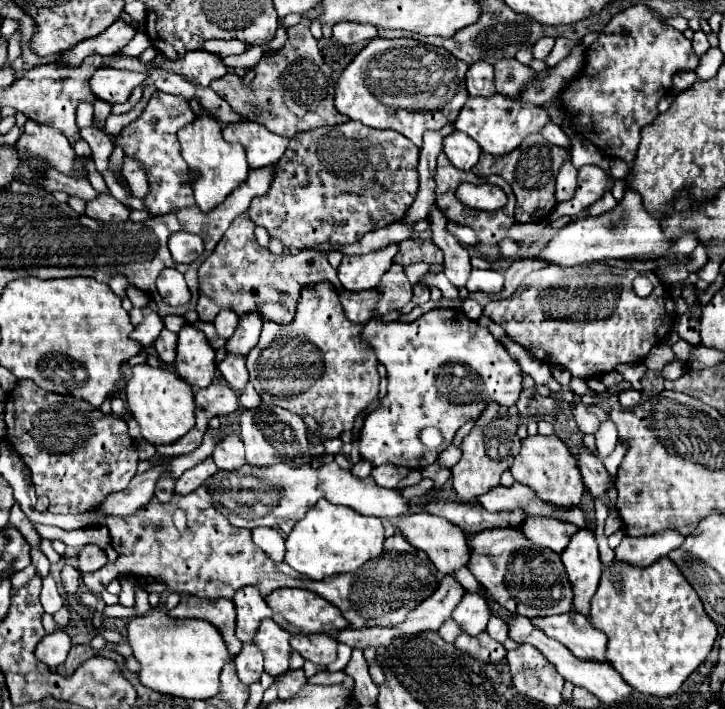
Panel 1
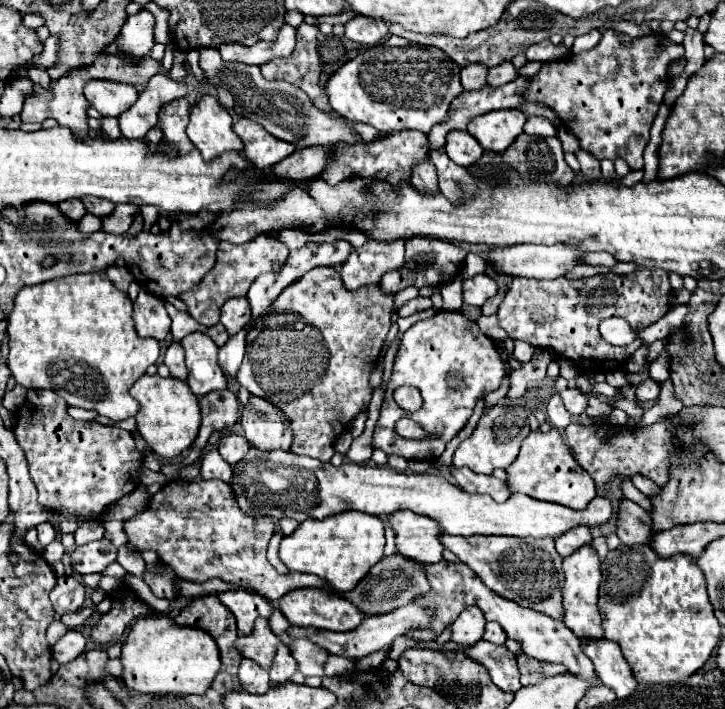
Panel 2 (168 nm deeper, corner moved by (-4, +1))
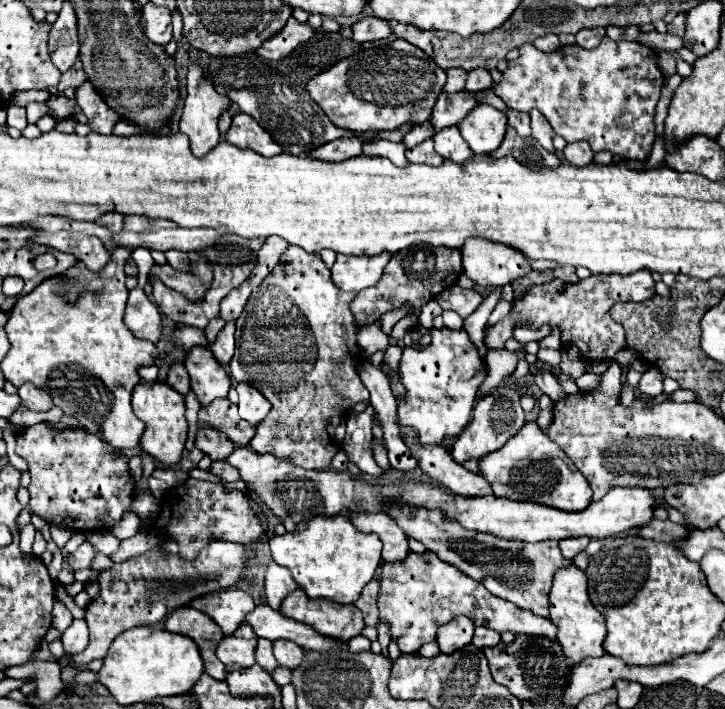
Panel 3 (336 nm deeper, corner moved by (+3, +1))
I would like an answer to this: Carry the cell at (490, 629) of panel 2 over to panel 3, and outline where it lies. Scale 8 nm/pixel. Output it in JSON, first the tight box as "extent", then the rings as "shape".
{"extent":[473,626,501,648],"shape":[[[477,626],[475,628],[475,636],[473,636],[473,644],[477,648],[487,648],[487,646],[497,646],[501,642],[501,634],[499,632],[493,632],[489,628],[483,628],[483,626]]]}

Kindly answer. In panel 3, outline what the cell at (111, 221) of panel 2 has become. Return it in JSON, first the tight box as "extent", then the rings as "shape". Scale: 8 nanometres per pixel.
{"extent":[125,216,151,232],"shape":[[[125,216],[125,230],[145,232],[151,226],[151,220],[145,216]]]}

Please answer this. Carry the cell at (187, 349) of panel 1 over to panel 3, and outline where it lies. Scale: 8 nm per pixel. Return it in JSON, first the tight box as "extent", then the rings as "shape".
{"extent":[185,348,231,406],"shape":[[[193,348],[185,356],[185,368],[191,376],[191,390],[197,394],[201,406],[215,398],[225,398],[231,386],[231,376],[213,358],[207,348]]]}

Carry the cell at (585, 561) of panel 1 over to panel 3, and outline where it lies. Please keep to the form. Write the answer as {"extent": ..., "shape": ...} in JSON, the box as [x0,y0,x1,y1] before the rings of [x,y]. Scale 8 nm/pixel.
{"extent":[549,566,607,664],"shape":[[[575,566],[557,570],[549,600],[551,600],[551,616],[549,618],[553,620],[553,624],[557,624],[557,640],[563,646],[565,656],[573,664],[579,664],[581,660],[591,658],[591,656],[603,656],[605,654],[603,640],[605,640],[605,632],[607,632],[605,618],[601,616],[601,612],[597,612],[597,608],[589,600],[585,572]]]}

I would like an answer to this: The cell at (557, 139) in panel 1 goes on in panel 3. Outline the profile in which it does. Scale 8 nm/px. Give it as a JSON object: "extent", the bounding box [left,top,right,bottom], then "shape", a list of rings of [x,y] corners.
{"extent":[507,108,531,136],"shape":[[[507,108],[507,124],[513,126],[519,136],[531,136],[531,118],[527,112],[513,112],[513,108]]]}

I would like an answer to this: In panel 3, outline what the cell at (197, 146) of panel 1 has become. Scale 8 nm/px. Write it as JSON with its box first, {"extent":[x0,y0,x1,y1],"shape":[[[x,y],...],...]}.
{"extent":[179,64,231,156],"shape":[[[189,64],[189,68],[187,68],[187,98],[185,98],[179,128],[181,128],[183,134],[187,134],[187,138],[191,142],[191,150],[193,150],[195,156],[205,156],[211,148],[215,148],[219,144],[221,136],[219,136],[219,130],[217,130],[217,122],[219,122],[219,116],[223,112],[227,112],[229,108],[231,108],[231,100],[227,96],[217,94],[213,84],[209,84],[205,80],[201,66]]]}

